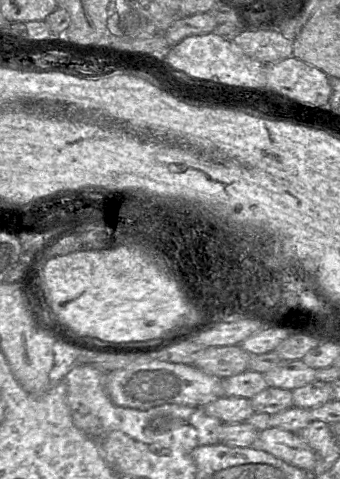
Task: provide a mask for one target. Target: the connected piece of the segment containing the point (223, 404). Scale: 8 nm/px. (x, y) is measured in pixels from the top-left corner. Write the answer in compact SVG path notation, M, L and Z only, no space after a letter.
M222 396L201 408L208 416L231 424L243 423L255 413L250 399L242 397Z

